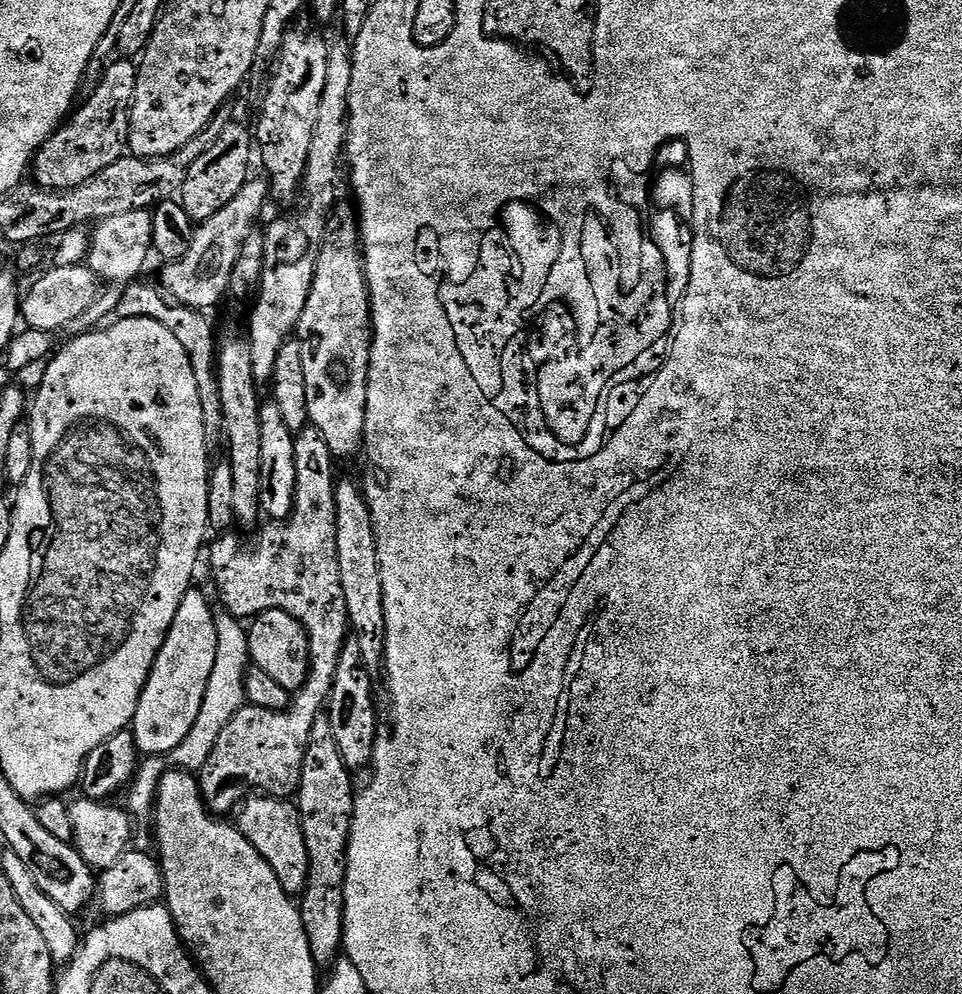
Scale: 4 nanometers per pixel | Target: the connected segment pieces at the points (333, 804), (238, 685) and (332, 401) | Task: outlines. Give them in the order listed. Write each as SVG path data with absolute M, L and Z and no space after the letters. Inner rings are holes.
M317 739L304 760L304 773L298 791L298 807L304 818L312 885L302 900L302 915L308 941L317 965L331 965L345 943L344 908L348 884L348 861L352 829L356 822L358 796L352 793L352 776L340 745L335 739ZM300 798L300 800L299 800Z
M222 612L216 616L216 629L219 634L218 658L215 659L214 673L211 674L207 686L206 698L202 712L198 716L190 734L169 753L168 760L173 767L183 771L198 772L205 769L212 758L213 750L220 740L221 734L236 713L245 707L247 701L247 673L252 657L249 650L247 629L237 617L231 613Z
M344 216L340 221L333 223L329 227L325 237L324 245L322 246L322 254L320 261L316 267L316 277L312 283L310 290L310 298L306 302L306 310L302 312L300 319L300 327L298 329L298 336L305 341L307 351L305 360L306 372L306 389L307 399L309 402L309 416L311 427L317 428L320 433L326 438L326 442L330 446L333 457L341 458L340 456L352 456L360 447L365 447L366 433L364 427L366 426L366 414L368 413L368 379L370 378L370 362L372 361L372 337L374 335L372 330L372 297L369 295L369 281L368 275L365 272L365 253L362 251L361 239L361 225L351 220L350 217Z

